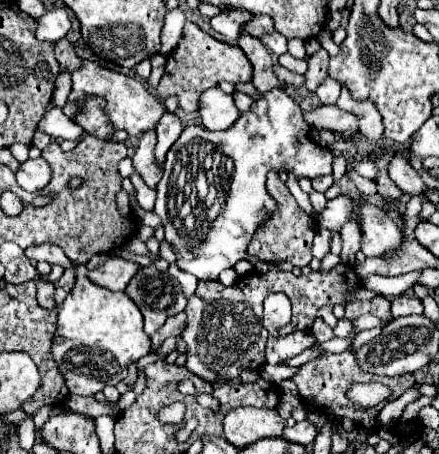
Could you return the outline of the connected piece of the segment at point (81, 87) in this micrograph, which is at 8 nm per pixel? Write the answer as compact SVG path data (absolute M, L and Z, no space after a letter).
M85 61L83 67L73 71L73 91L67 99L67 105L63 107L67 117L71 115L71 101L75 101L75 97L83 97L83 93L95 93L95 95L103 97L109 103L107 105L109 107L107 115L111 117L111 123L117 129L125 129L131 137L141 135L143 131L155 129L159 119L165 113L165 107L163 107L161 99L157 95L153 95L151 91L147 91L147 87L139 79L129 77L129 75L121 75L117 71L111 71L111 69L105 69L105 67L101 67L93 61Z

